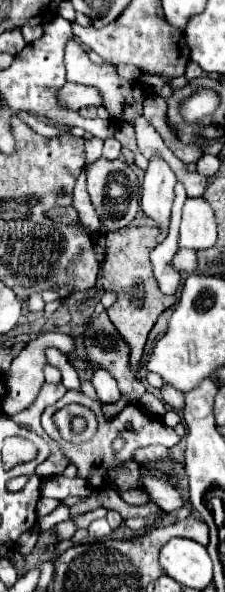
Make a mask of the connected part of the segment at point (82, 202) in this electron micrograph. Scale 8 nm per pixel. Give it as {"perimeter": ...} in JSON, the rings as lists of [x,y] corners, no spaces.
{"perimeter":[[[83,169],[81,177],[79,177],[79,179],[77,179],[77,183],[75,183],[73,207],[77,209],[77,213],[79,213],[81,221],[83,221],[89,229],[97,231],[97,229],[101,227],[101,221],[99,221],[99,217],[97,217],[97,213],[95,213],[95,209],[93,209],[91,201],[89,201],[89,193],[87,193],[87,185],[85,185],[85,181],[87,181],[86,172],[85,169]]]}

